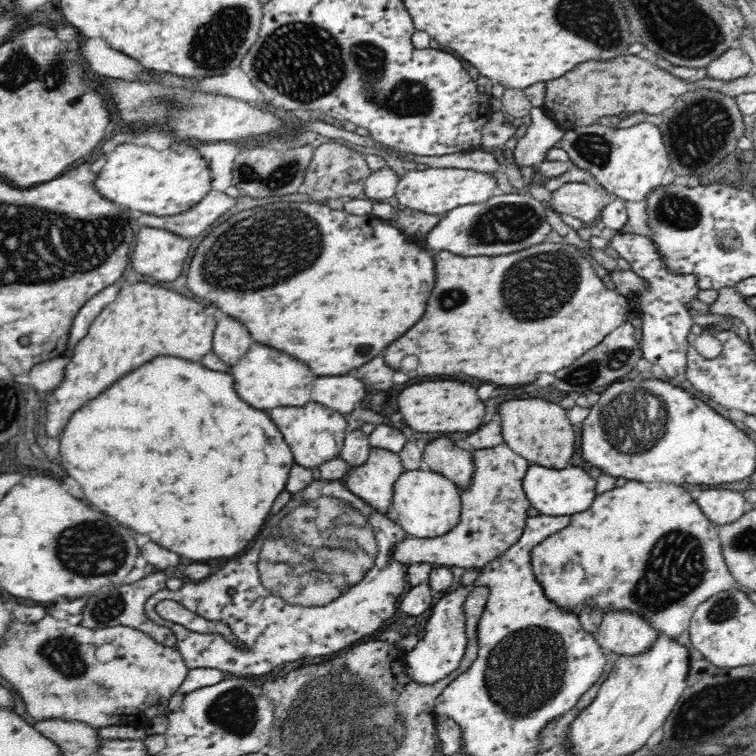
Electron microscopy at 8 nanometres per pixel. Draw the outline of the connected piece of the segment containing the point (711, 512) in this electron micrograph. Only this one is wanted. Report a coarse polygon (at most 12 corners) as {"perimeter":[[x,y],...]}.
{"perimeter":[[734,490],[695,492],[716,525],[738,520],[749,507]]}

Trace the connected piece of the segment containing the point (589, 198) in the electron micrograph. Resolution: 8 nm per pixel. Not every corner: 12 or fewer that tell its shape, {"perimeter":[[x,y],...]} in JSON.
{"perimeter":[[566,182],[551,192],[550,208],[598,221],[616,197],[584,182]]}

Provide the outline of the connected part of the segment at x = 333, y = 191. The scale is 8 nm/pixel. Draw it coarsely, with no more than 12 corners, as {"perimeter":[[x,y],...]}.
{"perimeter":[[339,143],[314,150],[303,184],[318,203],[358,199],[370,167]]}

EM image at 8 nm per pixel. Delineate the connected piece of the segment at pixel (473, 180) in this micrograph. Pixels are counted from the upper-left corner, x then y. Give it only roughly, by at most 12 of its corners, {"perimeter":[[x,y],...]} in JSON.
{"perimeter":[[462,168],[411,170],[396,198],[440,215],[498,193],[499,177]]}

